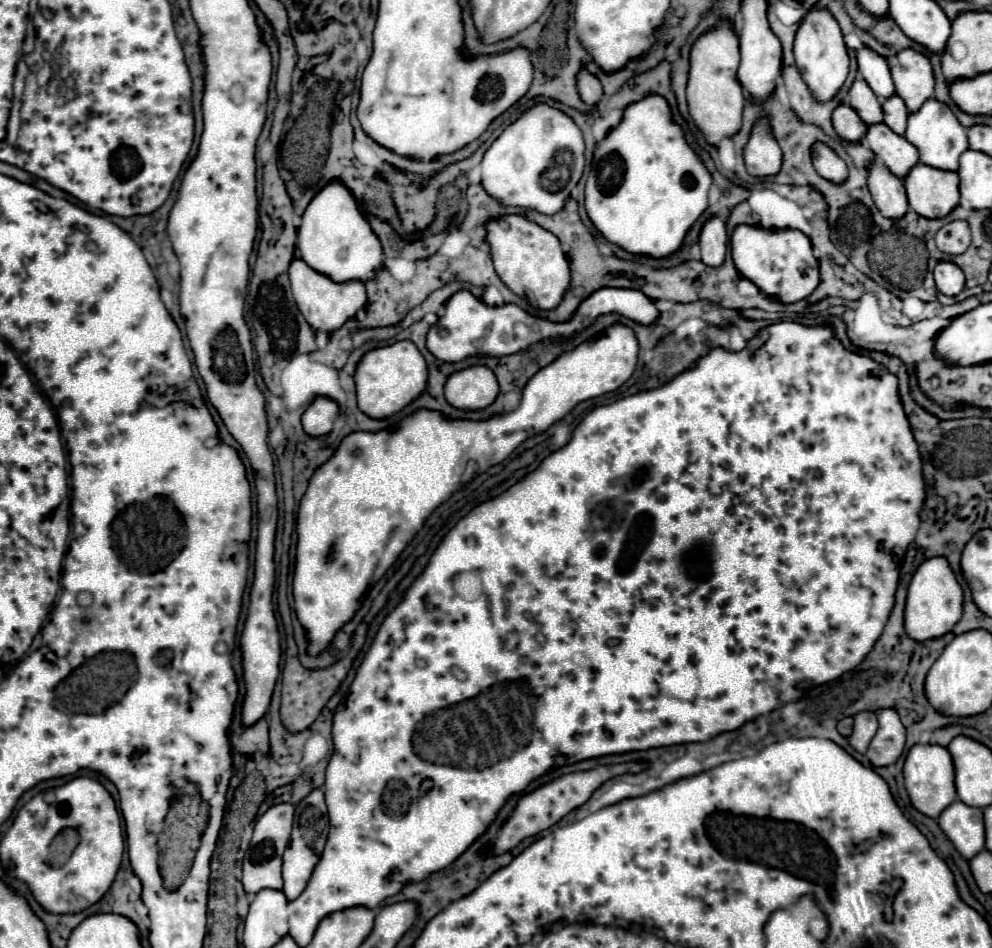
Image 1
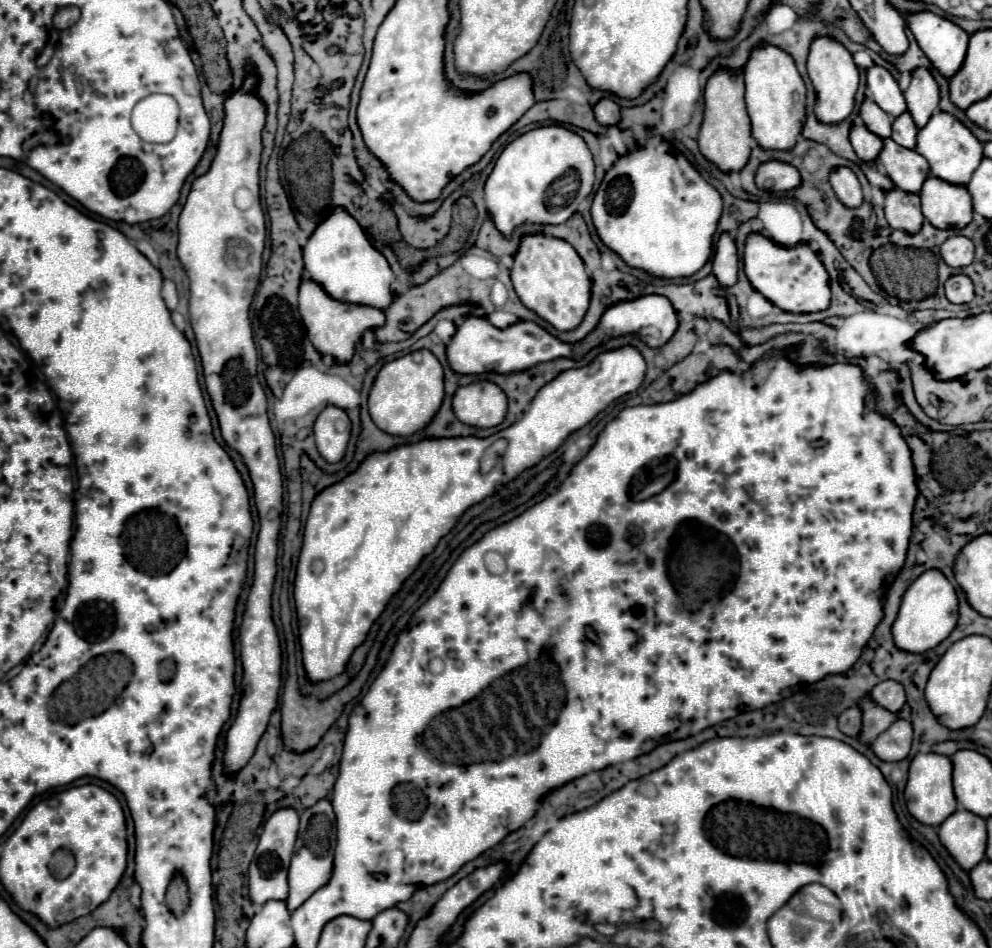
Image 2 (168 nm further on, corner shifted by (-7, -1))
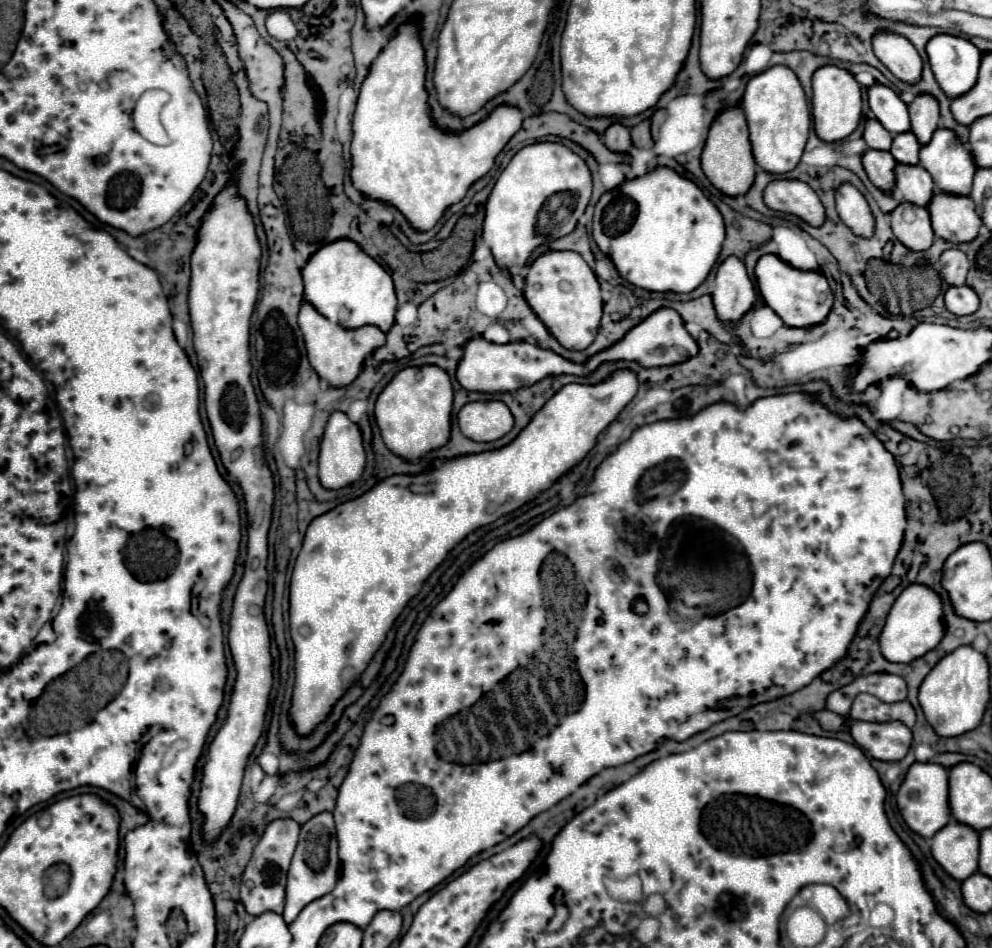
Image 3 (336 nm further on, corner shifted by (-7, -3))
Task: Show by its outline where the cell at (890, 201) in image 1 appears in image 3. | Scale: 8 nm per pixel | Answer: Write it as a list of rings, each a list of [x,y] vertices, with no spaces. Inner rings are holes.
[[[902,202],[890,214],[890,218],[892,218],[894,236],[908,250],[920,252],[920,250],[928,250],[928,246],[932,246],[934,230],[932,230],[930,214],[926,208],[910,204],[910,202]]]

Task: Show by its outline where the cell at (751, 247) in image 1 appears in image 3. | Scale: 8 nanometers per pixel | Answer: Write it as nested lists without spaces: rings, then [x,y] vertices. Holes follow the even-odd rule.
[[[762,256],[756,264],[756,278],[758,278],[758,288],[766,304],[784,320],[786,326],[792,328],[808,328],[822,324],[832,308],[834,296],[832,290],[826,282],[826,278],[820,272],[802,272],[786,262],[782,262],[778,256]]]

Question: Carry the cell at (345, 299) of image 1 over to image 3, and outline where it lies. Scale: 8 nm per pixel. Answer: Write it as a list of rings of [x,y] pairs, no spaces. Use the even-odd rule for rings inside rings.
[[[304,302],[298,314],[298,326],[304,336],[308,360],[316,374],[324,378],[332,388],[344,388],[356,380],[356,376],[362,370],[362,364],[368,354],[372,354],[376,348],[384,346],[386,334],[380,332],[376,326],[362,326],[358,330],[344,330],[330,320],[326,320],[322,314],[314,310],[312,304]]]

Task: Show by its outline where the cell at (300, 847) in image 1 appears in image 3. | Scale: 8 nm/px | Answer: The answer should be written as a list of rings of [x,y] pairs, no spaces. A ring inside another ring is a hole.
[[[322,812],[322,814],[316,814],[314,818],[310,818],[300,830],[300,842],[298,842],[298,848],[294,852],[294,858],[292,858],[292,864],[288,870],[286,904],[284,904],[284,914],[282,914],[284,922],[290,924],[306,904],[330,894],[336,886],[338,870],[340,870],[340,860],[338,860],[334,818],[330,812]]]

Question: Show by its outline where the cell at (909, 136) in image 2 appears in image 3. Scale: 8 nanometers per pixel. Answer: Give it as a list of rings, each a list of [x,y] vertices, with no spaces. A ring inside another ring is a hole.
[[[904,132],[894,136],[890,154],[900,162],[900,164],[918,164],[918,152],[920,152],[920,144],[916,140],[916,136],[912,132]]]

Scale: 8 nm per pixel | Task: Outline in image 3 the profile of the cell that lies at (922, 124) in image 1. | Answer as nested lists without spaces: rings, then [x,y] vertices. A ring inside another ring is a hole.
[[[938,128],[930,144],[920,148],[920,166],[932,174],[934,184],[944,194],[968,196],[976,164],[970,152],[956,140],[952,130]]]

